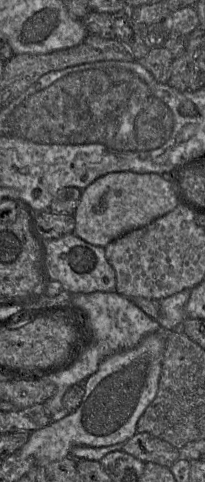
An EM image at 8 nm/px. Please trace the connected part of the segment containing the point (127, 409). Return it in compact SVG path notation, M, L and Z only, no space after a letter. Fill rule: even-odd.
M159 329L145 336L135 347L103 359L98 370L83 383L85 393L79 407L31 432L19 453L32 457L37 465L47 464L69 457L74 446L106 447L124 444L133 437L139 418L157 394L168 332Z

